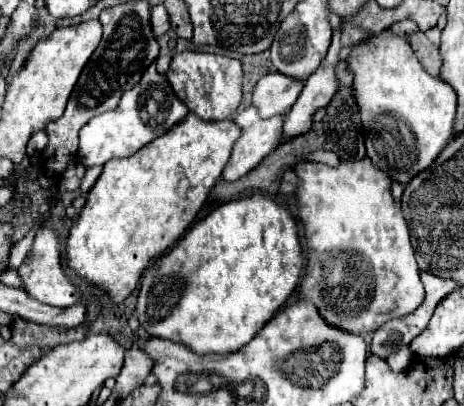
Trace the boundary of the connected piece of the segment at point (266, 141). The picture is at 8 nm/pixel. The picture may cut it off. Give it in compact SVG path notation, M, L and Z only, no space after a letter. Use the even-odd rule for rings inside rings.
M253 106L235 114L235 124L241 128L241 136L235 142L231 158L223 170L223 180L235 182L253 170L281 140L283 116L261 120Z

